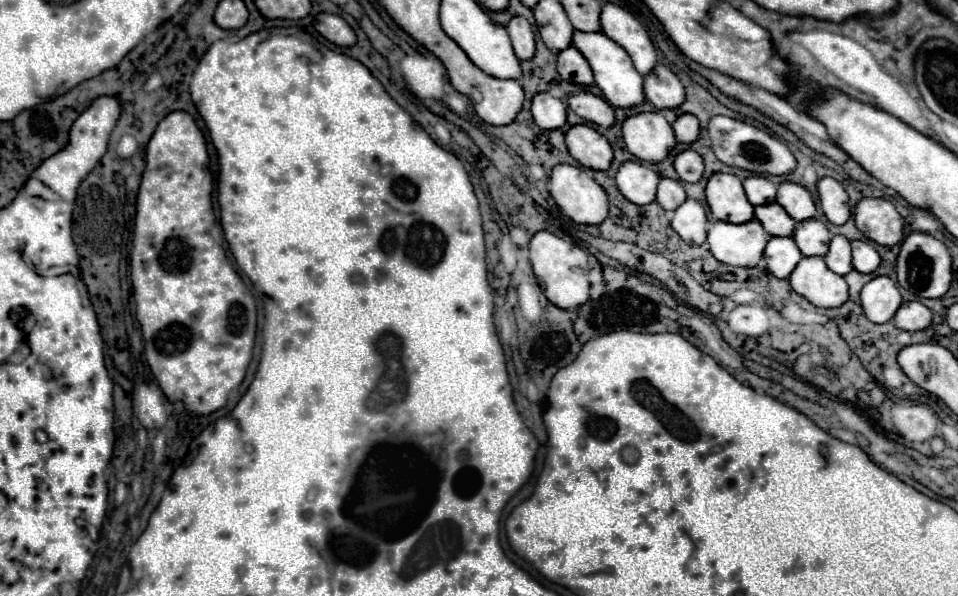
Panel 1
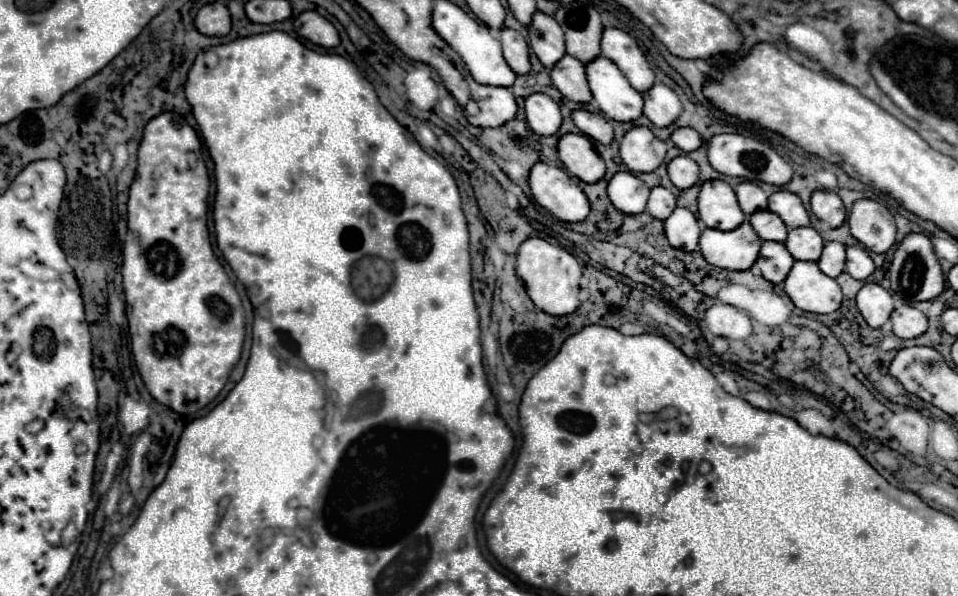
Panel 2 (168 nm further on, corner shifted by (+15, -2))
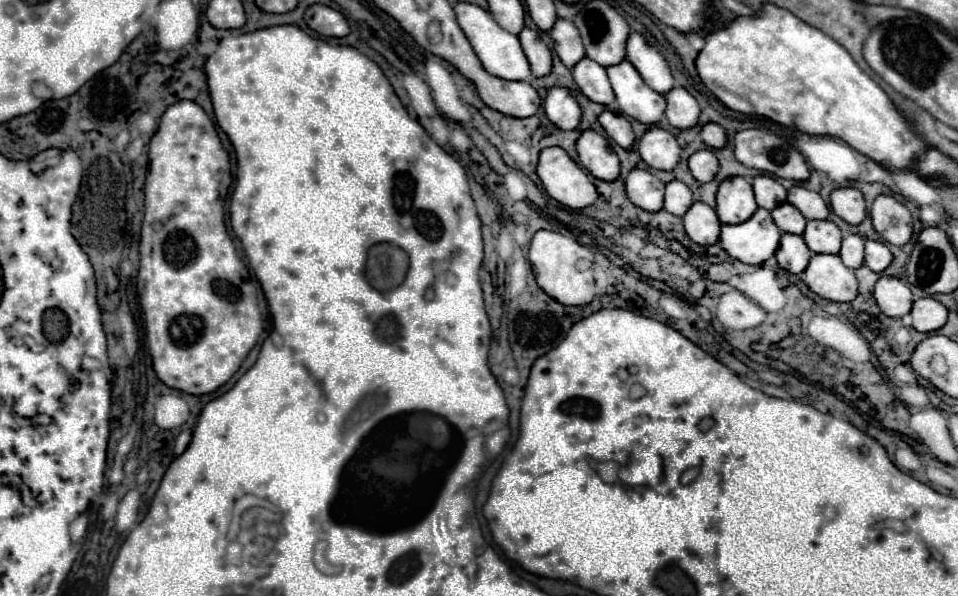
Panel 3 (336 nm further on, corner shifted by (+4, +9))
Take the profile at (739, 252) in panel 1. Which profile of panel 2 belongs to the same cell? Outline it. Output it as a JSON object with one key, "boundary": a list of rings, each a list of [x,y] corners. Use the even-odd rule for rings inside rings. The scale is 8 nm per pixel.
{"boundary":[[[745,221],[733,231],[703,229],[699,237],[699,251],[705,261],[715,267],[745,271],[755,263],[761,243],[763,241],[757,233],[753,233],[749,221]]]}

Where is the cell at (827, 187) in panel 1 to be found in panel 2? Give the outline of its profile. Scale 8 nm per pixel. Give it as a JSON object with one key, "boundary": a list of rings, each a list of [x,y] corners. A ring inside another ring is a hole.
{"boundary":[[[813,191],[811,195],[811,211],[817,219],[825,221],[829,227],[839,227],[845,221],[845,207],[837,193],[833,191]]]}

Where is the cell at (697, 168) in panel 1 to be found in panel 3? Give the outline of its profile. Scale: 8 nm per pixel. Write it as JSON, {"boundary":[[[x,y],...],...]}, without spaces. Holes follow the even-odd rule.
{"boundary":[[[698,150],[690,156],[688,160],[690,172],[698,182],[710,182],[714,180],[716,172],[718,172],[718,158],[710,152],[710,150]]]}

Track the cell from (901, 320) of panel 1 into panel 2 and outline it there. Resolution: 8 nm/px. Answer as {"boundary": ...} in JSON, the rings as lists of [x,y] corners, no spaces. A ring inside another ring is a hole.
{"boundary":[[[911,305],[897,307],[891,313],[891,323],[893,323],[893,333],[901,339],[913,339],[927,331],[927,317]]]}

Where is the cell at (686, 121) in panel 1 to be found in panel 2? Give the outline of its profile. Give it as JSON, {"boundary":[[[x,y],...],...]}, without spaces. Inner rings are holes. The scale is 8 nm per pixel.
{"boundary":[[[679,127],[679,129],[675,129],[675,131],[671,133],[671,141],[673,141],[681,151],[685,151],[685,153],[695,151],[695,149],[701,145],[699,133],[697,133],[695,129],[691,129],[691,127]]]}

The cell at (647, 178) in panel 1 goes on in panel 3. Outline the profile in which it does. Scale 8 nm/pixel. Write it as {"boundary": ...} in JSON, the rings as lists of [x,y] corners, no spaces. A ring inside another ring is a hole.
{"boundary":[[[632,170],[626,178],[626,192],[632,204],[646,212],[658,212],[664,206],[664,182],[648,170]]]}

